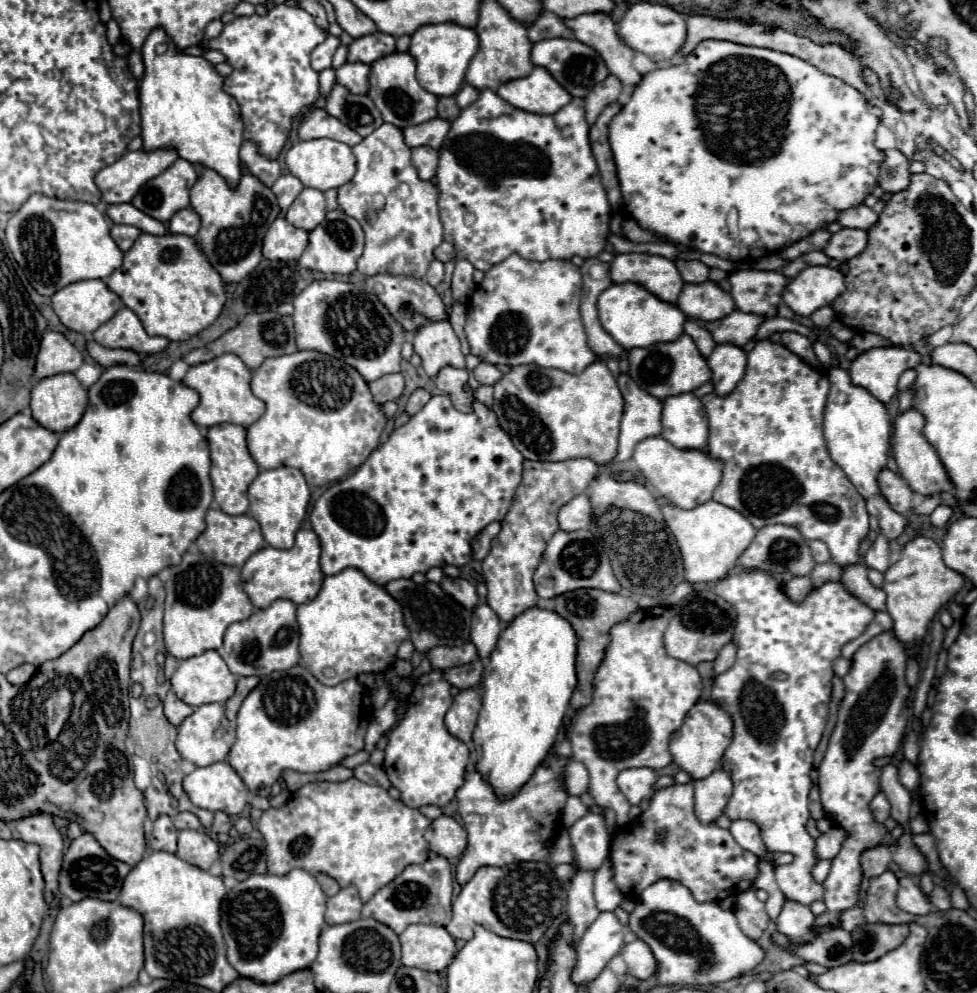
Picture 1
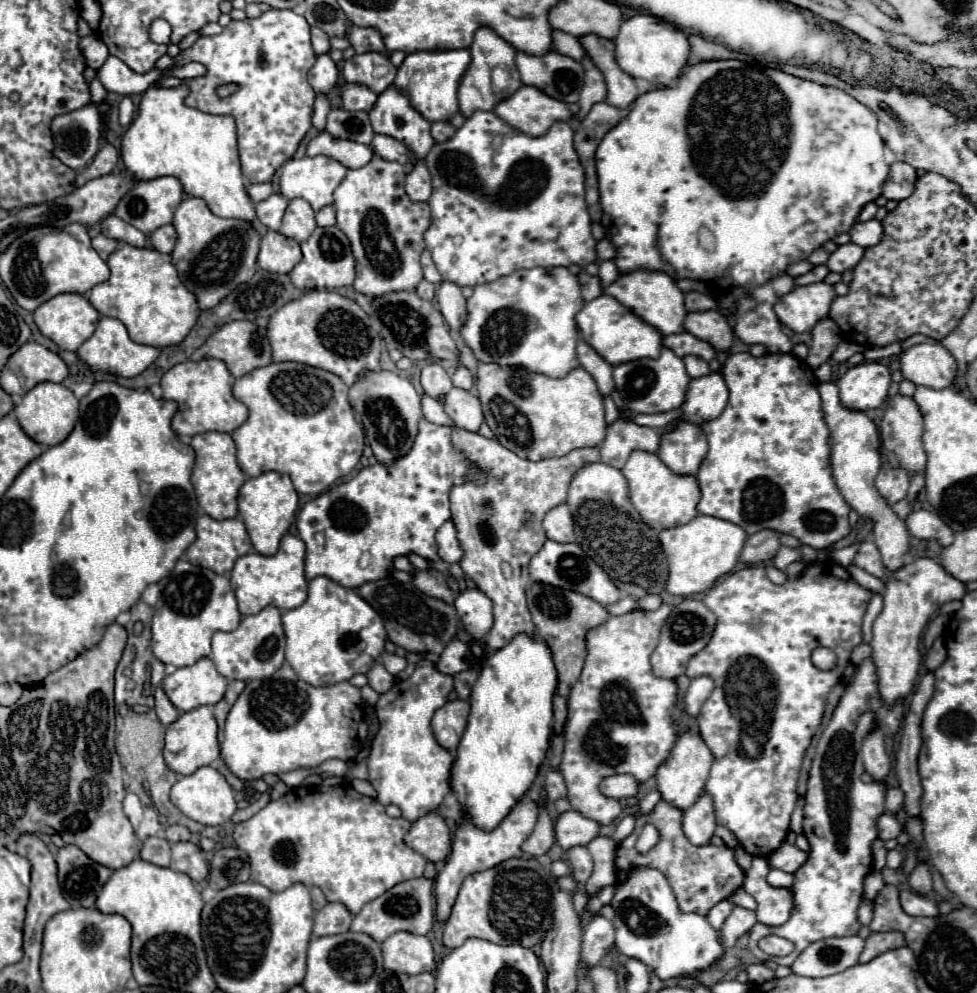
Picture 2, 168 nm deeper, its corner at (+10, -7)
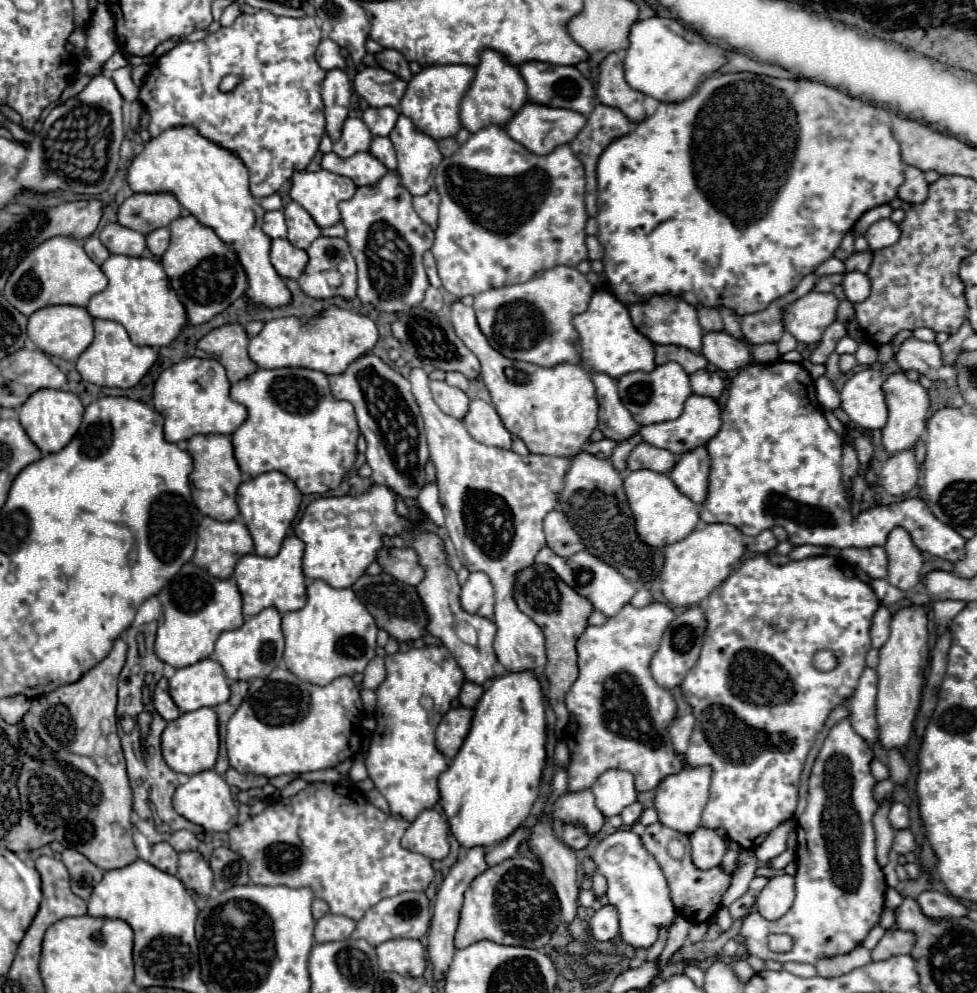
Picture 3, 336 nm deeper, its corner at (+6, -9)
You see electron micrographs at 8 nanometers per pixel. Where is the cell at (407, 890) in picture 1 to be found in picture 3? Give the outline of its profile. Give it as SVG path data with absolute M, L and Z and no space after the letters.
M402 892L394 898L384 898L372 906L358 922L352 938L364 938L372 946L378 946L390 938L422 938L430 928L430 900L424 892Z

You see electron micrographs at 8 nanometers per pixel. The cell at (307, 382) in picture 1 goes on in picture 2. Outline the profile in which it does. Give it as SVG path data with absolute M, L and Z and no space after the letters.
M274 362L238 378L232 392L248 408L248 420L232 432L238 466L246 476L274 470L290 474L300 494L320 494L356 468L364 432L348 404L348 386L336 374L298 362Z

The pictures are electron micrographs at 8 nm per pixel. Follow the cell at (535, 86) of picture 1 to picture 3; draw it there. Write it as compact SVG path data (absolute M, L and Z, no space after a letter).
M526 102L506 124L506 132L520 144L524 144L534 154L550 154L556 146L568 144L574 136L584 128L586 118L580 112L564 110L564 108L550 108L544 104Z

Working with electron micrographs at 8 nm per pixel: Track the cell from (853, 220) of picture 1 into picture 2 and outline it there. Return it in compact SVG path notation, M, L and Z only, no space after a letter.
M880 220L856 222L850 228L850 236L852 236L852 242L854 244L858 244L862 248L868 248L868 246L876 246L882 240L884 228L882 228L882 222Z

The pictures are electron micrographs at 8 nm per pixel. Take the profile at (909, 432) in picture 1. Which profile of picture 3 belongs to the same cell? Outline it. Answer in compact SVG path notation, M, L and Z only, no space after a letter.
M898 372L886 378L884 394L886 394L886 404L888 404L888 422L882 428L882 444L888 454L912 450L926 430L926 418L930 410L928 392L920 386L920 382L912 382L906 378L906 374Z

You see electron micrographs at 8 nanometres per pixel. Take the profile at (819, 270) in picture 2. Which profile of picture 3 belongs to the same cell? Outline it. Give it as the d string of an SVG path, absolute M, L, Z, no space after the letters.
M832 274L832 276L822 276L818 282L816 282L816 286L814 286L814 290L816 292L832 292L832 288L836 286L836 284L840 284L842 282L842 274Z

